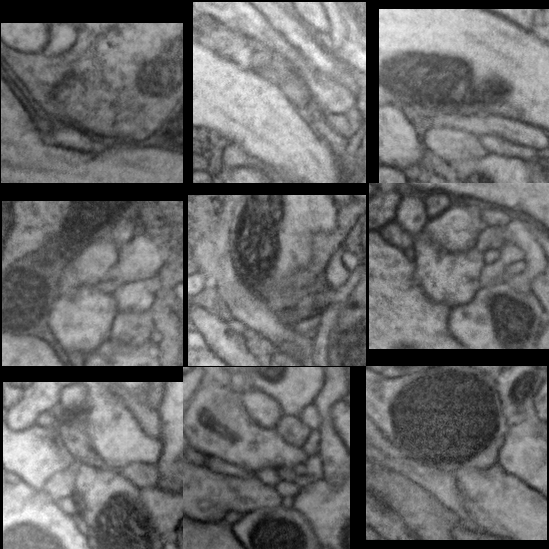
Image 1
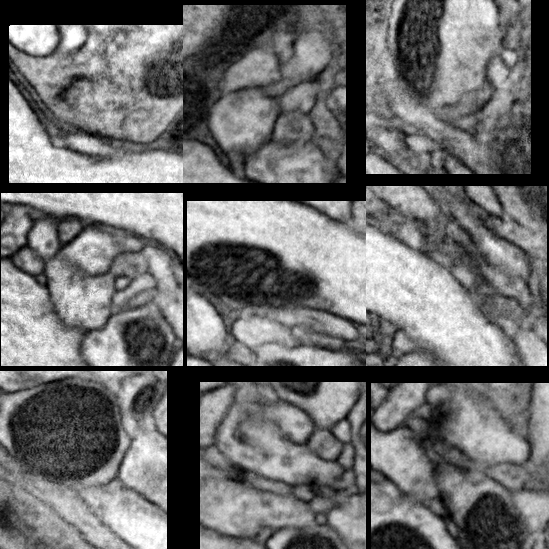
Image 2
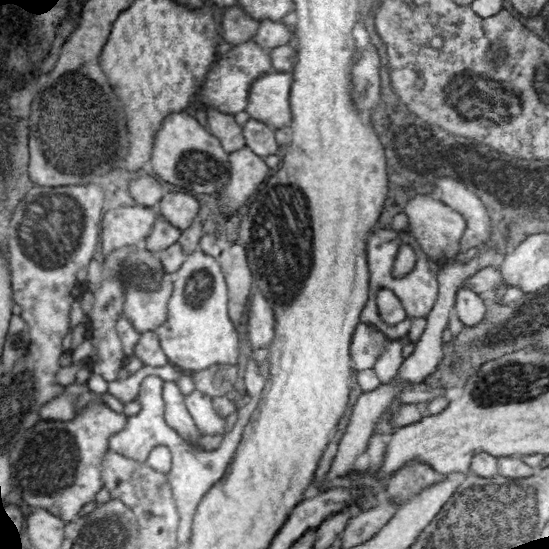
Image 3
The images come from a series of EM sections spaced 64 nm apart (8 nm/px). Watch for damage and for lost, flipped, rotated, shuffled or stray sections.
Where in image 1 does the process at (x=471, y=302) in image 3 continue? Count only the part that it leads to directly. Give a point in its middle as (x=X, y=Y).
(x=192, y=285)

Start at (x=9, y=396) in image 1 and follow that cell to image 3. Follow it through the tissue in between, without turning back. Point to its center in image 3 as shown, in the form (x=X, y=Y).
(x=216, y=382)

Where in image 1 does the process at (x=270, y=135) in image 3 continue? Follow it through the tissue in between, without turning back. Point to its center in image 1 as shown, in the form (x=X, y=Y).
(x=494, y=237)

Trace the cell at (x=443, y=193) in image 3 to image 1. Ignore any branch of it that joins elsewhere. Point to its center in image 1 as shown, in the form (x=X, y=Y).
(x=95, y=262)

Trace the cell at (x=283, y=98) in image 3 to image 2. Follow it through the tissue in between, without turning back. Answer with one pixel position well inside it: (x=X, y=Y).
(x=93, y=252)

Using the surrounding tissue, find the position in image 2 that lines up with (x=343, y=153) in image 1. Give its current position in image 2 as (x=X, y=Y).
(x=514, y=337)

